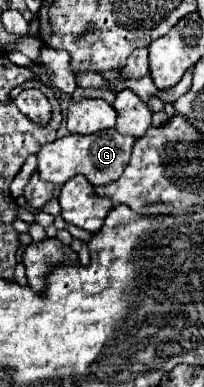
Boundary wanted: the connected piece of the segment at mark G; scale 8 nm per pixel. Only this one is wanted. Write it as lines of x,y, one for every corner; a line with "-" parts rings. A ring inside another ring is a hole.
115,129
99,131
99,133
91,133
91,135
71,135
69,133
39,149
37,173
43,181
55,183
55,185
63,185
65,181
69,181
75,175
85,175
87,181
95,187
107,185
121,177
121,173
127,167
127,161
131,157
133,143
135,143
133,137
123,137

